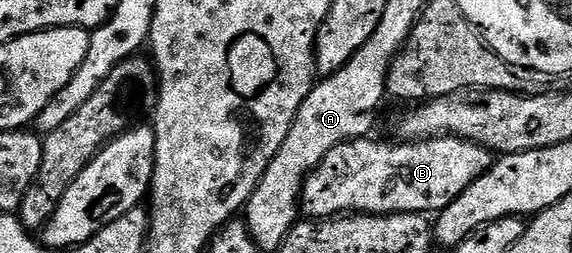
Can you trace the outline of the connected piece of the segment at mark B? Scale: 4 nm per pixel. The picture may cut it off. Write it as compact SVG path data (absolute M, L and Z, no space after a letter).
M436 136L433 140L413 140L387 144L384 140L361 138L347 140L345 144L334 146L317 168L304 178L304 190L300 193L302 212L308 218L331 218L345 214L367 214L369 216L390 216L393 212L419 212L438 214L466 186L470 186L483 172L489 172L494 156L472 140L460 136Z

